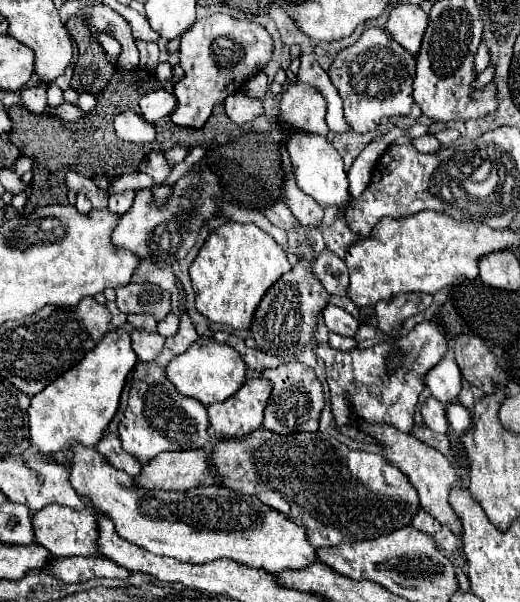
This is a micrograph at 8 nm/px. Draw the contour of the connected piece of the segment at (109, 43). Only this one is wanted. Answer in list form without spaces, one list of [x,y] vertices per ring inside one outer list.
[[[96,31],[96,38],[100,41],[100,44],[104,48],[106,55],[110,57],[110,61],[116,61],[116,57],[120,55],[121,45],[116,41],[116,39],[112,39],[110,35],[106,35],[106,33],[100,33]]]

